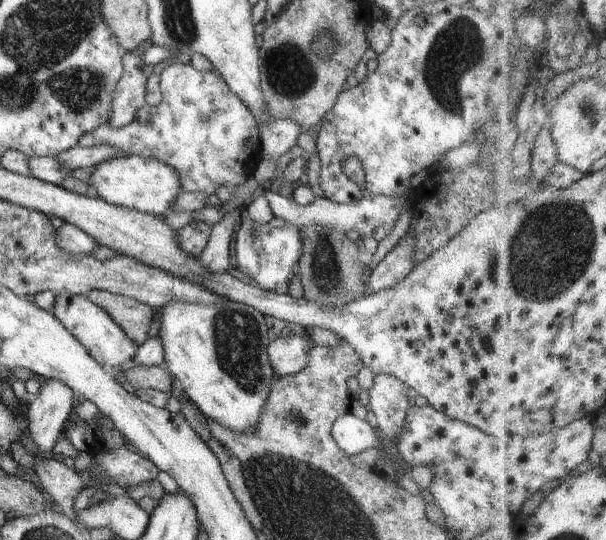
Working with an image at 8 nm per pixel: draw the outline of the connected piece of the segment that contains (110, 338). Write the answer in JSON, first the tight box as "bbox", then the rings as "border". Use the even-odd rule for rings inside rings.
{"bbox":[51,291,136,369],"border":[[[68,291],[59,292],[55,295],[51,313],[59,320],[64,328],[72,335],[86,352],[98,364],[110,369],[112,366],[131,365],[136,345],[126,336],[126,333],[86,295],[70,295]]]}

